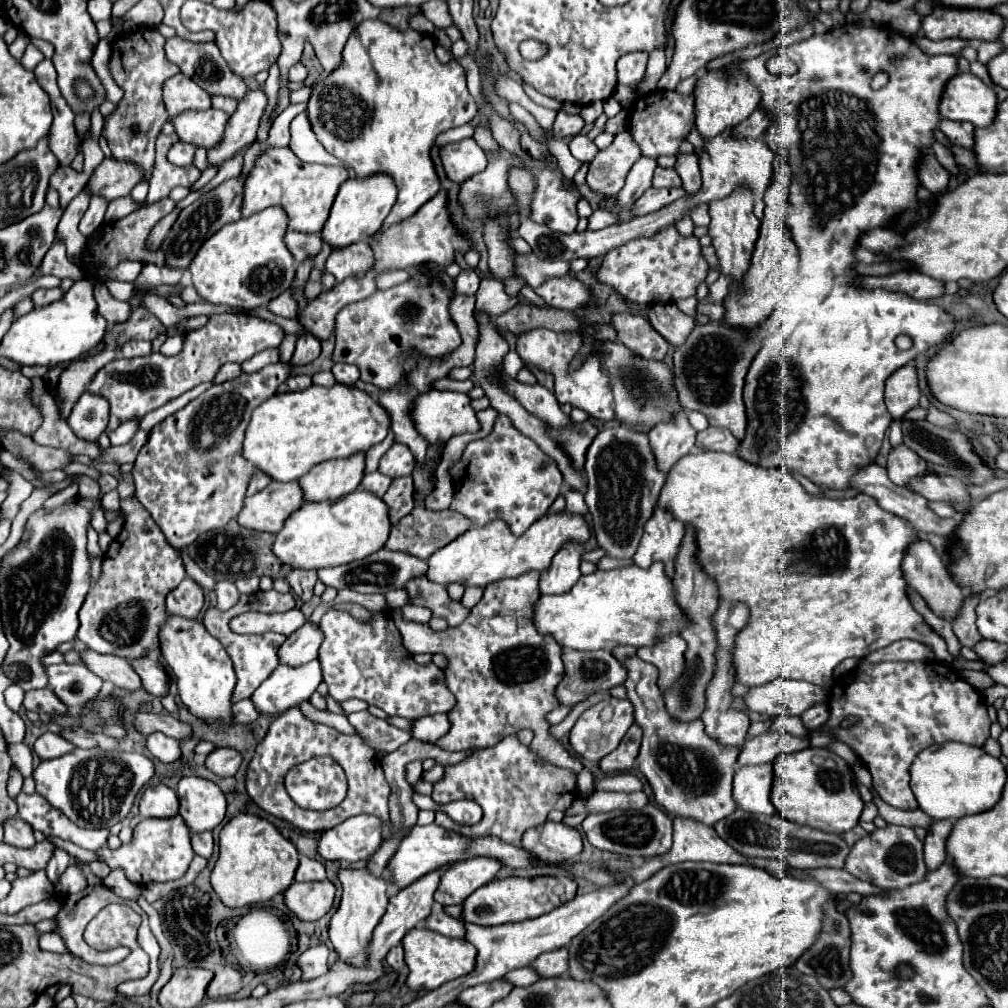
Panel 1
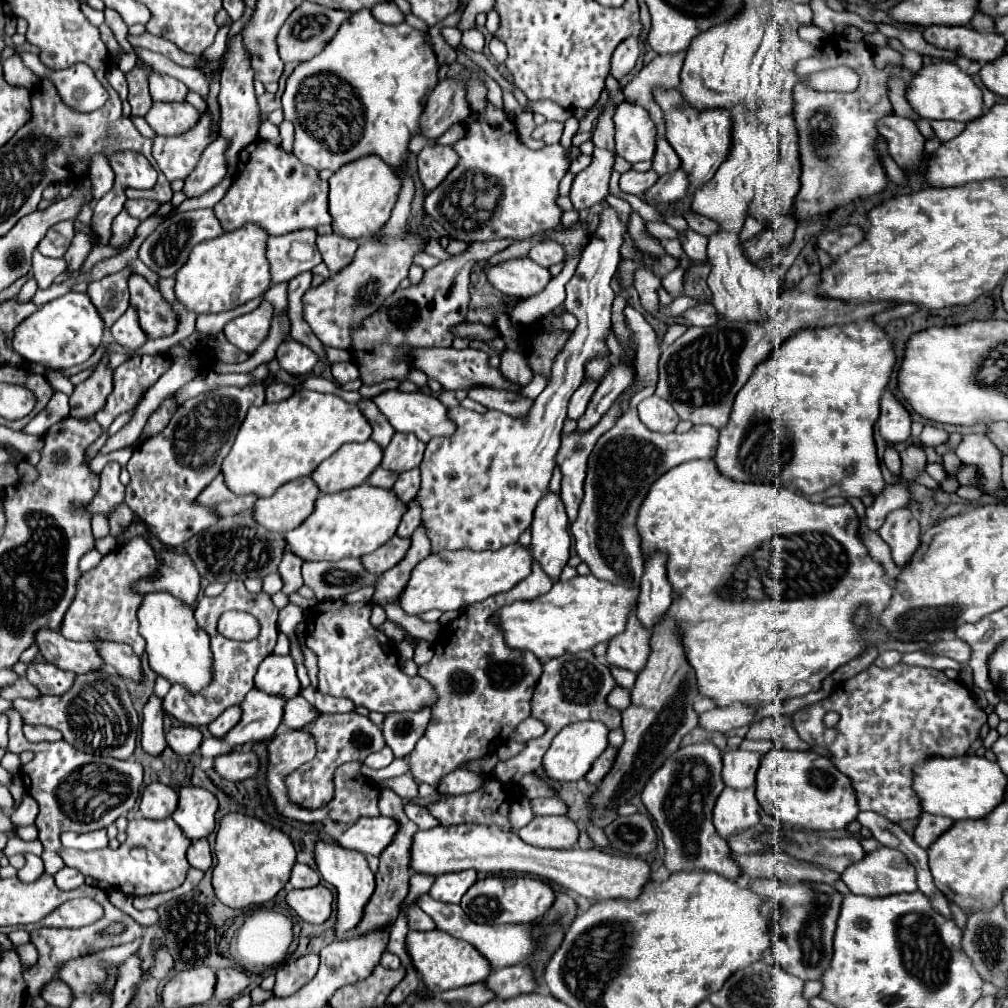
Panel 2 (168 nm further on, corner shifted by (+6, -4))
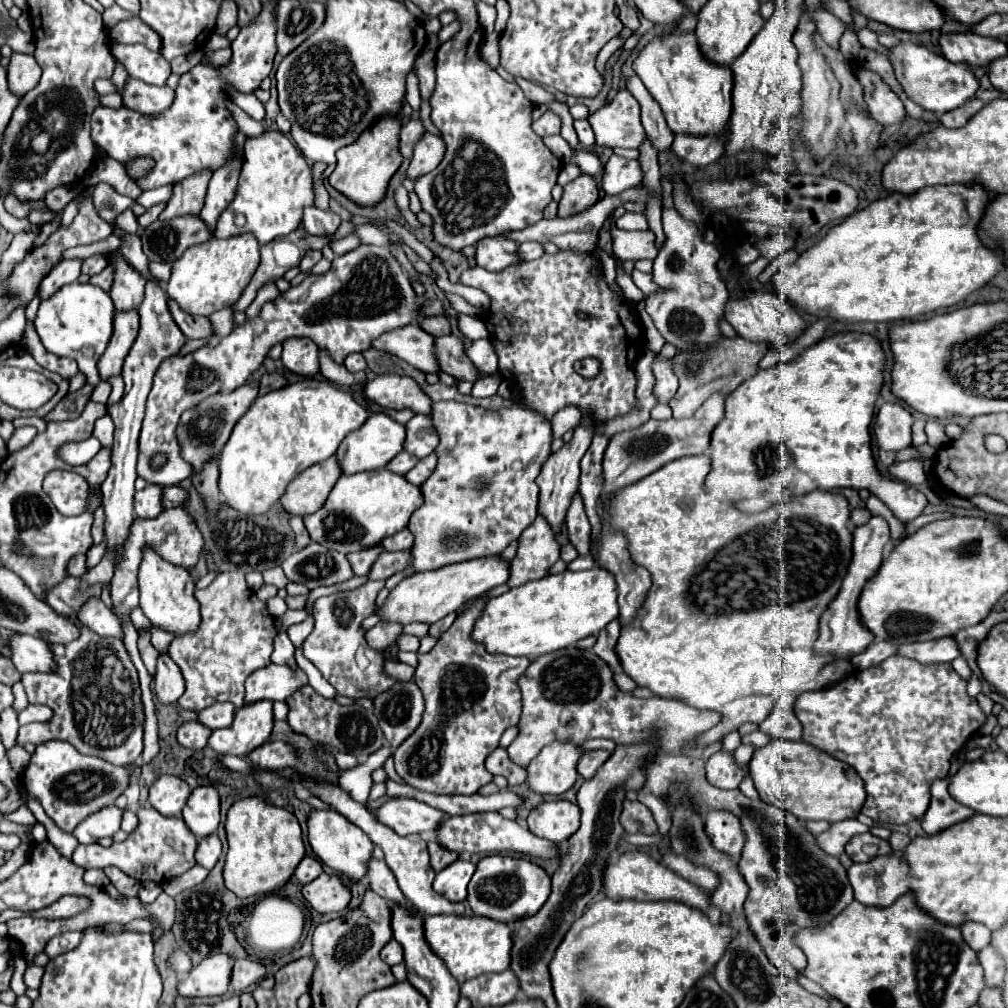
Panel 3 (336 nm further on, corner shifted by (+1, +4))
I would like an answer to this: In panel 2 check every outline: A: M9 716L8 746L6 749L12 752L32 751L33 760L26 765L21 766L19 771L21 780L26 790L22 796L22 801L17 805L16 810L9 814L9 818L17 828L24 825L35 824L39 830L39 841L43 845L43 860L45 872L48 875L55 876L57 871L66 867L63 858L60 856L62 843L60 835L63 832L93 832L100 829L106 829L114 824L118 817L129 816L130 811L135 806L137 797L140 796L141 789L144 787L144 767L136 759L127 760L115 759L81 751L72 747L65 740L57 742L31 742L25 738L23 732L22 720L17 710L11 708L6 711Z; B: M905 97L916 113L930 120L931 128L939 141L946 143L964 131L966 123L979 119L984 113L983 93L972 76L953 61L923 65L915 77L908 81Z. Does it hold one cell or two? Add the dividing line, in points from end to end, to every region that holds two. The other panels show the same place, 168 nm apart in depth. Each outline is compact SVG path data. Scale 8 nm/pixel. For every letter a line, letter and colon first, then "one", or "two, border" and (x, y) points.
A: two, border (26, 793), (38, 804), (38, 812), (34, 823)
B: two, border (930, 120), (958, 120), (965, 123)

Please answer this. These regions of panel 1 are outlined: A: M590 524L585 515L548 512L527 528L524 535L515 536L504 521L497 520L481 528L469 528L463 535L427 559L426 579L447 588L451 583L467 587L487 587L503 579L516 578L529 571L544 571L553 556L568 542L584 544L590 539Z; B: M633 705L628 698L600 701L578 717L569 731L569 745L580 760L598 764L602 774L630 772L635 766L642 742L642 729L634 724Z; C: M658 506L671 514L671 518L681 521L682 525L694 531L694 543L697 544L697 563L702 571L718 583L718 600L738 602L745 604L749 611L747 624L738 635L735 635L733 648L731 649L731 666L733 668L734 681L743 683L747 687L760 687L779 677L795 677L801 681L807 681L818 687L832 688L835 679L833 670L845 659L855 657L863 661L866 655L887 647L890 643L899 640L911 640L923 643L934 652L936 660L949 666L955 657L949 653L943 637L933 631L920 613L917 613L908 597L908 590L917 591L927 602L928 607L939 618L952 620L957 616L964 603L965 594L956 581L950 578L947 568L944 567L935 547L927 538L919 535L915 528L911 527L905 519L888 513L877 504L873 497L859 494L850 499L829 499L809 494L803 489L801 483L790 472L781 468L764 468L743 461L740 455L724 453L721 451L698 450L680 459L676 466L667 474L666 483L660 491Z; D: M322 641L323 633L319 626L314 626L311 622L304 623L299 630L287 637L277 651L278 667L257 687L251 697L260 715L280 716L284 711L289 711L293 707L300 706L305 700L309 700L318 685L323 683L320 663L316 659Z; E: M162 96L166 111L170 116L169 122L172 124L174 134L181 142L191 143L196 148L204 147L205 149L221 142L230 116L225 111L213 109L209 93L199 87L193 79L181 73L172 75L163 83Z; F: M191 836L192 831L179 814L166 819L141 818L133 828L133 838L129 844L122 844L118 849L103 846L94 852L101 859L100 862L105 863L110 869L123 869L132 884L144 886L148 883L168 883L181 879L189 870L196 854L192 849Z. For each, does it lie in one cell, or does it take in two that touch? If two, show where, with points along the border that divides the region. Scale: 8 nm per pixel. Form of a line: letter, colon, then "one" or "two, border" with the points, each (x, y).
A: one
B: two, border (634, 724), (624, 733), (613, 750), (598, 763)
C: two, border (919, 535), (907, 546), (901, 559), (900, 570), (909, 589)
D: two, border (315, 659), (299, 666), (278, 664)
E: two, border (211, 108), (183, 110), (170, 117)
F: one

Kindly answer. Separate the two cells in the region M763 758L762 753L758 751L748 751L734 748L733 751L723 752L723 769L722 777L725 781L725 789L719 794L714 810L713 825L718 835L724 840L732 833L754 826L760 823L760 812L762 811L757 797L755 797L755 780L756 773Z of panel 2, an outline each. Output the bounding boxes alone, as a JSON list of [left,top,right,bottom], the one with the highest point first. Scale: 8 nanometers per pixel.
[[722,748,763,789],[712,786,762,840]]

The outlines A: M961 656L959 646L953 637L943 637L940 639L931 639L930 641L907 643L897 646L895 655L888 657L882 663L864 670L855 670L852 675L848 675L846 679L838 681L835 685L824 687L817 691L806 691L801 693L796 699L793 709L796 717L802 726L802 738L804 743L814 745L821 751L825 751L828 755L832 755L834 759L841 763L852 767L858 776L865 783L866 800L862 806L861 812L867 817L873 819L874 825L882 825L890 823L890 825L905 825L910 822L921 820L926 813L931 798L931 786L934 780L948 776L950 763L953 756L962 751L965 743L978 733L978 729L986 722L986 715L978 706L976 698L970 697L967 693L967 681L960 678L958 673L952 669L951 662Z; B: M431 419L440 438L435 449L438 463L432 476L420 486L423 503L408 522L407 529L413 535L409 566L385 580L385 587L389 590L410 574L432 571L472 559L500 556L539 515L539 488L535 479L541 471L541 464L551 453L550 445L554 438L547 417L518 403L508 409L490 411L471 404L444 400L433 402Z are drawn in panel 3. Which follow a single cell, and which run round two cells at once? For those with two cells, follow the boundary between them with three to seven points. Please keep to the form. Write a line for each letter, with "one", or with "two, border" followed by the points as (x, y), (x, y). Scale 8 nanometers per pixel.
A: two, border (895, 655), (899, 654), (902, 657), (912, 658), (923, 664), (950, 662)
B: one

